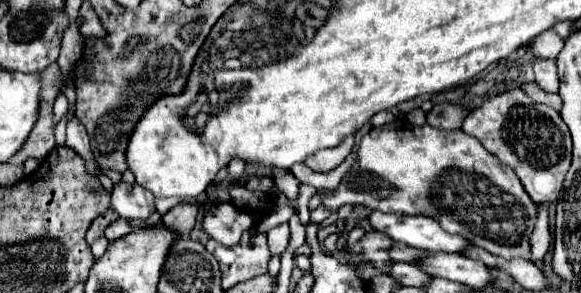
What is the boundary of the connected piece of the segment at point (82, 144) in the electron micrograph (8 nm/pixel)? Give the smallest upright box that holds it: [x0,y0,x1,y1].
[66,118,96,174]

